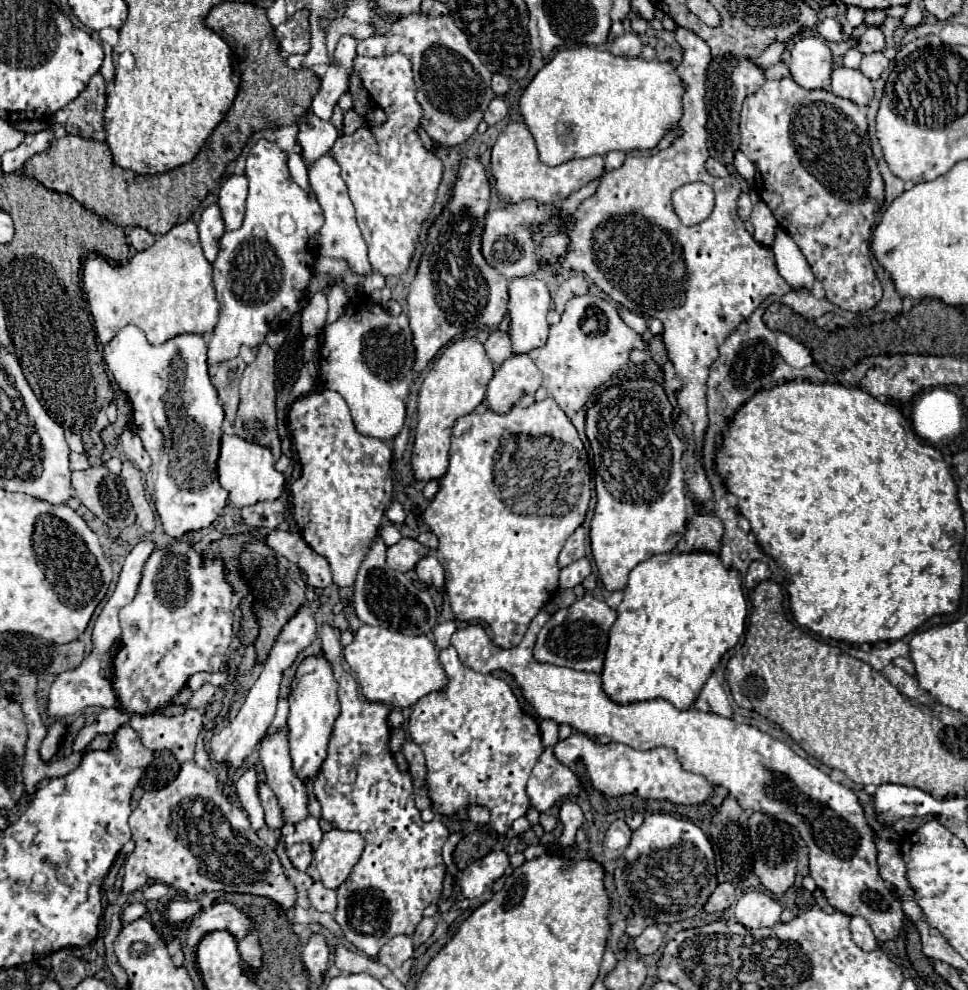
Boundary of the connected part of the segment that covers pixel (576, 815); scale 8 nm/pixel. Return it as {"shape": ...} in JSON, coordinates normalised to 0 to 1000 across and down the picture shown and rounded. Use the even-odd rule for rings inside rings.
{"shape":[[[582,810],[580,820],[577,820],[580,832],[582,832],[582,842],[577,846],[580,857],[592,857],[594,853],[594,842],[602,832],[602,820],[594,810]]]}

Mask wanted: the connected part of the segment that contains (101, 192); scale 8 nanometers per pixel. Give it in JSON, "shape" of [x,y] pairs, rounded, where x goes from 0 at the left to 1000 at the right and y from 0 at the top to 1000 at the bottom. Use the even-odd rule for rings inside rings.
{"shape":[[[230,2],[214,14],[212,26],[226,34],[241,55],[247,57],[249,85],[230,123],[220,131],[218,139],[214,139],[199,164],[173,176],[144,178],[135,172],[119,170],[106,143],[69,135],[57,141],[49,152],[32,158],[26,166],[26,174],[40,182],[49,192],[71,196],[90,212],[127,230],[144,228],[156,236],[170,236],[181,226],[197,222],[214,196],[228,188],[235,168],[249,158],[259,135],[274,129],[309,125],[332,87],[332,81],[321,75],[321,71],[301,71],[294,67],[274,10],[251,2]]]}

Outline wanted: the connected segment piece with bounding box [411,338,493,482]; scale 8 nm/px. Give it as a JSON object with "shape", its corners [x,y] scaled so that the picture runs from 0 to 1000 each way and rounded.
{"shape":[[[478,341],[468,345],[466,349],[462,349],[458,360],[447,368],[433,394],[433,410],[431,410],[433,426],[429,432],[429,448],[425,461],[425,477],[429,485],[433,487],[454,485],[462,477],[466,430],[470,422],[489,416],[501,404],[501,394],[507,382],[509,382],[507,364],[503,362],[499,347],[495,347],[491,341]]]}

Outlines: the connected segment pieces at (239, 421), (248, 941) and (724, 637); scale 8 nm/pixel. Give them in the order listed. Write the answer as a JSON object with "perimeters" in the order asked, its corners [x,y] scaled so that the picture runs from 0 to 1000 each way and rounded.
{"perimeters":[[[[276,347],[268,349],[268,358],[263,366],[259,366],[251,376],[249,408],[241,432],[247,442],[280,453],[284,463],[290,461],[290,444],[286,438],[286,420],[284,420],[284,354]]],[[[259,943],[259,945],[251,947],[251,949],[247,949],[245,954],[247,954],[249,968],[251,968],[263,982],[268,982],[272,960],[270,960],[270,956],[268,956],[268,947],[265,947],[265,943]]],[[[691,558],[658,570],[646,592],[646,604],[637,614],[637,626],[629,638],[625,673],[621,679],[623,697],[639,711],[687,705],[697,715],[712,715],[745,663],[755,657],[770,638],[772,608],[768,602],[768,580],[749,574],[739,558]]]]}

